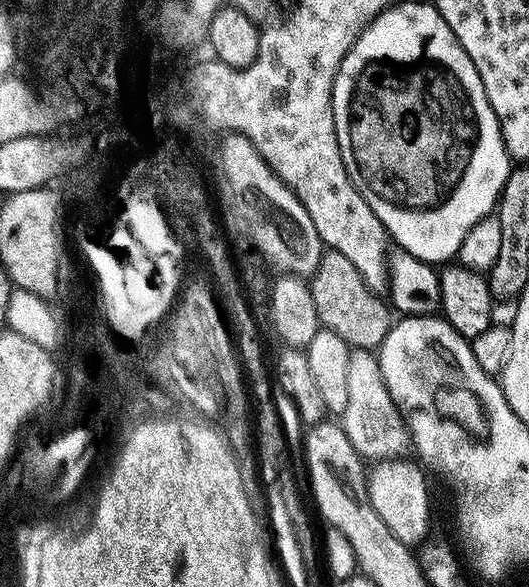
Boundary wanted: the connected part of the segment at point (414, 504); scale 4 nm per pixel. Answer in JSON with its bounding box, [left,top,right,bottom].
[367,460,430,548]

